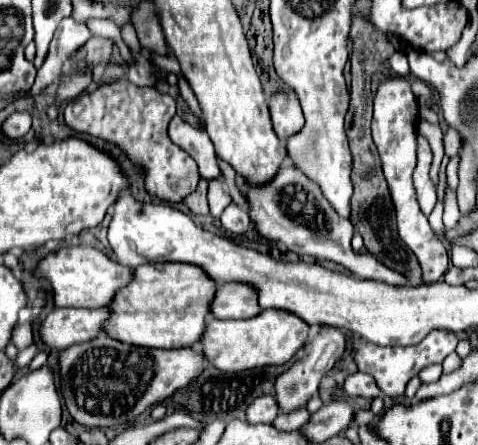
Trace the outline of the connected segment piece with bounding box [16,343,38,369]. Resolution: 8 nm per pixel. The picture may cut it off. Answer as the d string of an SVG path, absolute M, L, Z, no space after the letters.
M32 343L30 347L26 347L26 349L22 349L20 353L18 353L18 359L16 359L16 367L18 369L22 369L22 367L26 367L32 359L34 359L34 355L38 353L38 347L36 347L36 343Z

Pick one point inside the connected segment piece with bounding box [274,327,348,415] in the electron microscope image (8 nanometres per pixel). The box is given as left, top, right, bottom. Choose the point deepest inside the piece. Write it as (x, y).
(295, 386)

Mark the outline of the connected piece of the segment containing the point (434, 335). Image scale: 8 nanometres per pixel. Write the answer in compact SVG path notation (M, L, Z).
M435 329L416 347L380 347L380 345L372 345L372 343L354 341L352 349L354 349L354 361L358 365L358 371L372 375L376 379L376 385L380 387L380 391L394 399L394 397L404 395L408 381L412 377L416 377L420 373L420 369L424 369L432 363L442 363L444 357L456 349L456 345L458 345L458 337L452 331Z

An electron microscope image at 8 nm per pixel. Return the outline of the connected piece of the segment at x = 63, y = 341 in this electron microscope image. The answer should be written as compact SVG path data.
M60 307L46 317L40 327L42 341L50 349L68 349L76 343L94 339L104 331L104 323L112 317L110 307L84 309L84 307Z

